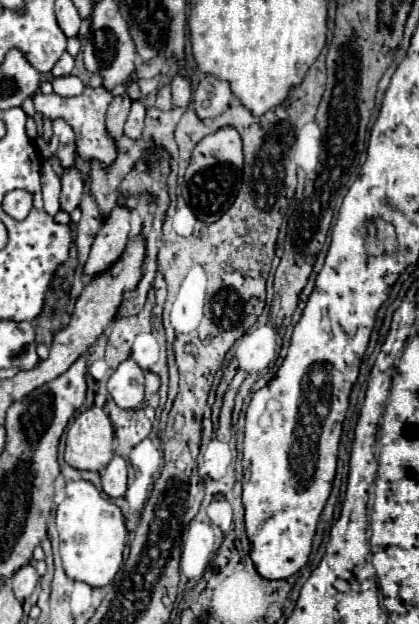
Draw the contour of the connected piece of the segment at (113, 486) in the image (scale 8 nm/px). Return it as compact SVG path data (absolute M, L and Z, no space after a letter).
M115 455L111 463L101 471L101 481L103 481L103 491L111 497L123 497L127 491L127 463L123 457Z

